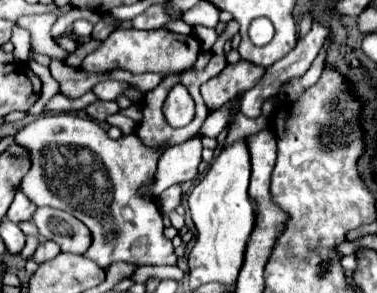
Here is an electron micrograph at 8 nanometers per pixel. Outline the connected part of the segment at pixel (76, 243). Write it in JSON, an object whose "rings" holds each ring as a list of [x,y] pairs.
{"rings":[[[36,208],[32,222],[46,240],[52,240],[60,246],[60,252],[84,254],[92,242],[90,230],[80,220],[58,208]]]}

